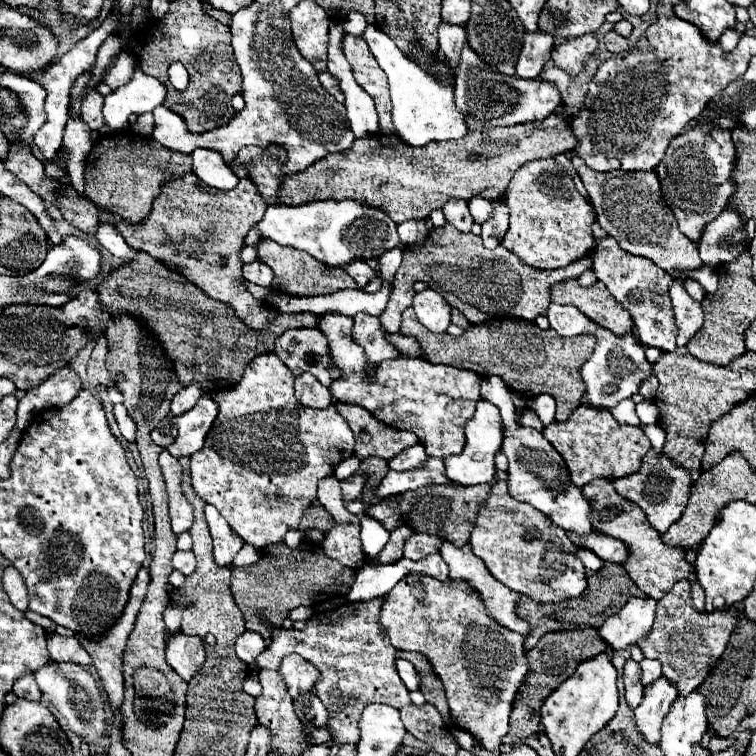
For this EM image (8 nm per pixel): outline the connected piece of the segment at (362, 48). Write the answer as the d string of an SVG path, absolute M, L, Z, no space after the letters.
M347 34L343 38L343 54L351 64L353 76L357 84L375 98L375 106L379 112L379 126L383 134L393 134L393 122L391 122L391 106L389 106L389 86L385 72L379 68L377 60L373 58L367 42L363 36Z

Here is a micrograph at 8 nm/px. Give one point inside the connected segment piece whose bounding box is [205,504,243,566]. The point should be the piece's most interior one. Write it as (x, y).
(226, 545)

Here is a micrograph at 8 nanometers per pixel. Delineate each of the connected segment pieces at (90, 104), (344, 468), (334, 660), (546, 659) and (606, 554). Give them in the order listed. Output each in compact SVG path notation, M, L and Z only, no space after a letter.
M93 90L87 94L87 98L81 106L81 118L83 118L83 122L89 124L91 130L109 134L109 130L105 130L105 118L101 114L101 108L103 108L103 96L97 94L97 90Z
M349 456L349 458L345 458L343 462L339 462L335 466L335 476L339 480L345 480L345 478L349 478L349 476L355 474L355 470L359 468L359 464L361 464L361 460L357 456Z
M385 596L367 600L367 602L343 602L341 606L327 610L327 612L319 612L315 616L311 616L305 624L303 630L285 630L285 628L277 628L273 632L273 642L271 646L266 648L257 658L256 663L260 669L278 670L282 659L290 653L297 653L301 658L305 658L307 662L311 662L317 670L319 670L319 680L313 686L311 694L317 696L319 700L329 700L329 718L327 718L327 730L333 738L335 744L355 744L359 738L359 716L363 712L365 706L369 704L387 704L393 708L403 708L407 706L409 700L409 692L405 690L405 684L401 682L397 670L395 670L395 648L389 642L387 630L385 626L381 626L379 622L379 612L381 612L381 604L383 604Z
M575 628L575 630L563 630L563 632L549 632L545 634L537 646L533 650L527 652L527 660L529 660L529 672L527 678L523 682L523 686L519 688L515 702L513 702L513 710L511 710L511 722L509 722L509 732L503 738L503 744L511 744L515 746L517 742L525 740L527 736L533 736L539 732L541 726L541 704L543 700L561 684L565 682L583 660L589 660L601 652L607 650L607 644L599 638L595 628Z
M567 532L567 536L575 548L591 550L593 554L597 554L605 562L623 564L629 554L629 550L625 548L623 542L619 542L617 538L609 538L605 534L599 534L599 532L593 532L593 534L569 534Z

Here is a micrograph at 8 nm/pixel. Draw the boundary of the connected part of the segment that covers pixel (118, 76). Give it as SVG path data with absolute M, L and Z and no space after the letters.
M121 52L117 56L117 62L113 64L113 68L109 70L109 74L105 76L105 82L111 86L111 88L119 88L123 86L131 74L133 74L133 64L135 64L135 58L131 52Z

